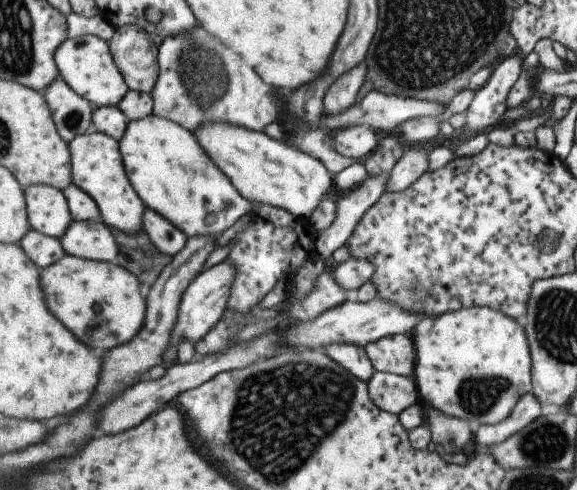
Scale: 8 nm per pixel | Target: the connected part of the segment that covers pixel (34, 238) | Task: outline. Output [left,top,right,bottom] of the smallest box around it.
[17,230,64,270]

